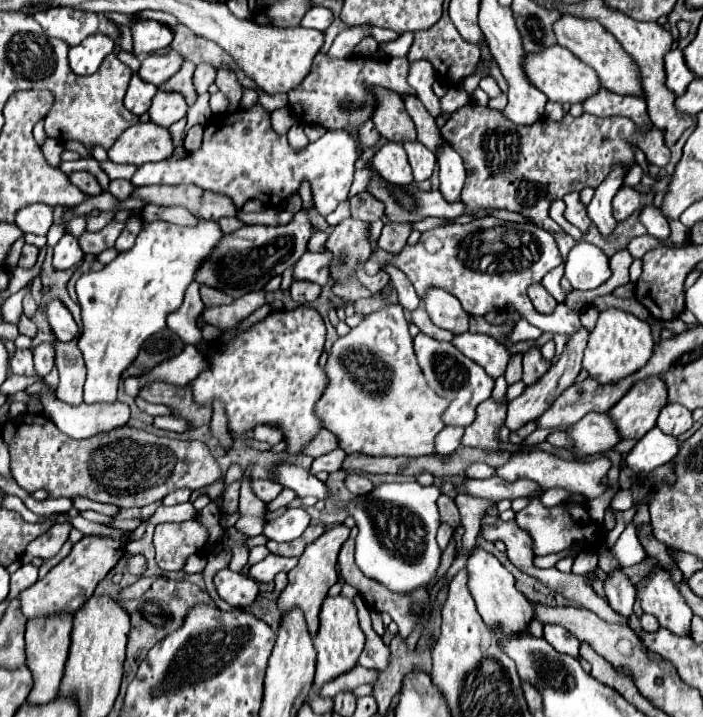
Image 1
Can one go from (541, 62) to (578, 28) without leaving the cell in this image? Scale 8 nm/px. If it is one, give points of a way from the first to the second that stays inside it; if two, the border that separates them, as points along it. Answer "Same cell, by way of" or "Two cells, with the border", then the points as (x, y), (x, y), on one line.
Two cells, with the border (557, 44), (568, 49), (575, 57), (583, 61), (584, 64), (595, 69), (602, 88)

